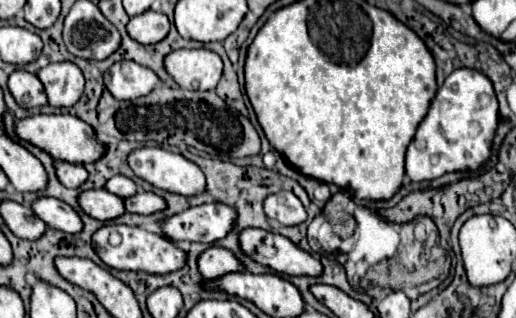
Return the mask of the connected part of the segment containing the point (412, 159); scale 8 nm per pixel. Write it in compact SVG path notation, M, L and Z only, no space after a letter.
M454 70L438 90L430 110L416 130L406 152L406 174L412 182L440 178L446 172L478 172L492 156L492 140L498 128L498 100L492 82L478 70Z

